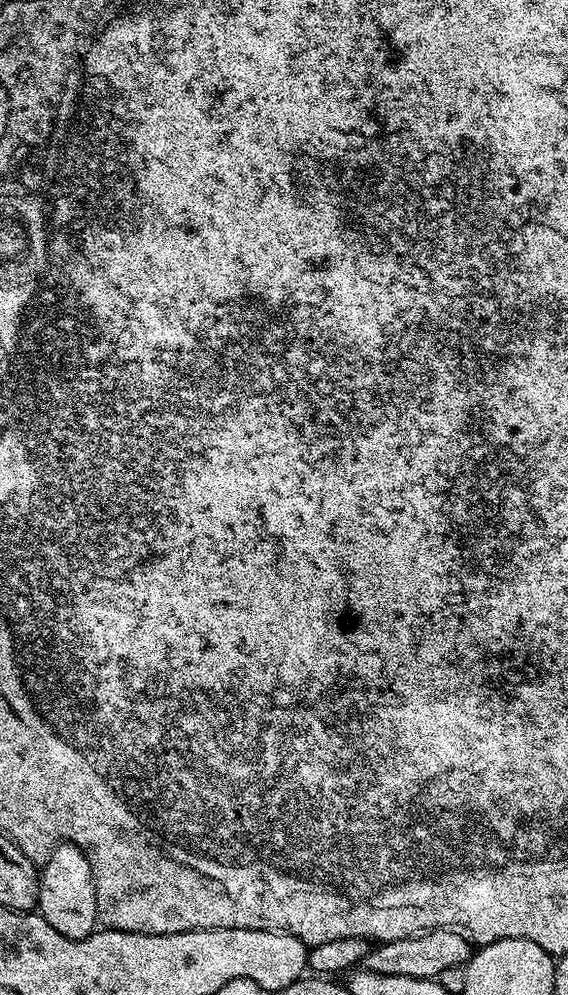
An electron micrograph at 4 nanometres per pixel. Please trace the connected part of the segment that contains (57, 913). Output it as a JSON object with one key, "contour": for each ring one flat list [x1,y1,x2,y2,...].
{"contour":[[67,842,57,843,52,849,50,858,39,869,40,898,38,901,39,915,44,917,58,934,71,940,85,940,97,931,96,891,92,881,90,862,83,848,76,848]]}

